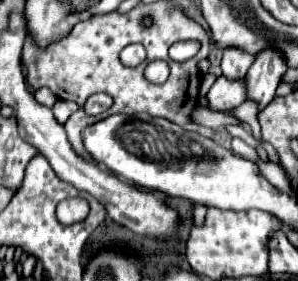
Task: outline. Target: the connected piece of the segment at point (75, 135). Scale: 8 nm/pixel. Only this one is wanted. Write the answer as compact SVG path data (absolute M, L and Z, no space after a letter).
M75 111L75 113L67 119L67 123L65 123L65 131L67 131L67 137L69 137L73 149L75 149L79 155L83 155L87 161L93 161L93 159L87 157L87 151L83 149L81 129L87 127L87 125L93 125L93 123L95 123L95 117L93 117L93 115L87 115L85 111Z

